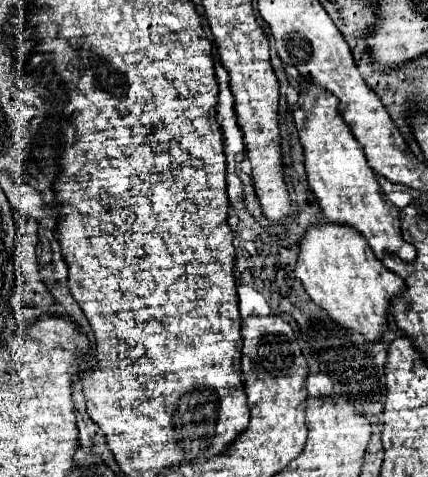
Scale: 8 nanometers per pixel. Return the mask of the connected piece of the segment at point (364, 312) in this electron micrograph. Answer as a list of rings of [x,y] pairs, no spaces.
[[[317,223],[307,229],[295,267],[295,277],[303,283],[311,301],[319,305],[341,327],[377,343],[387,325],[391,299],[405,291],[405,281],[375,259],[367,241],[351,227],[337,223]]]

